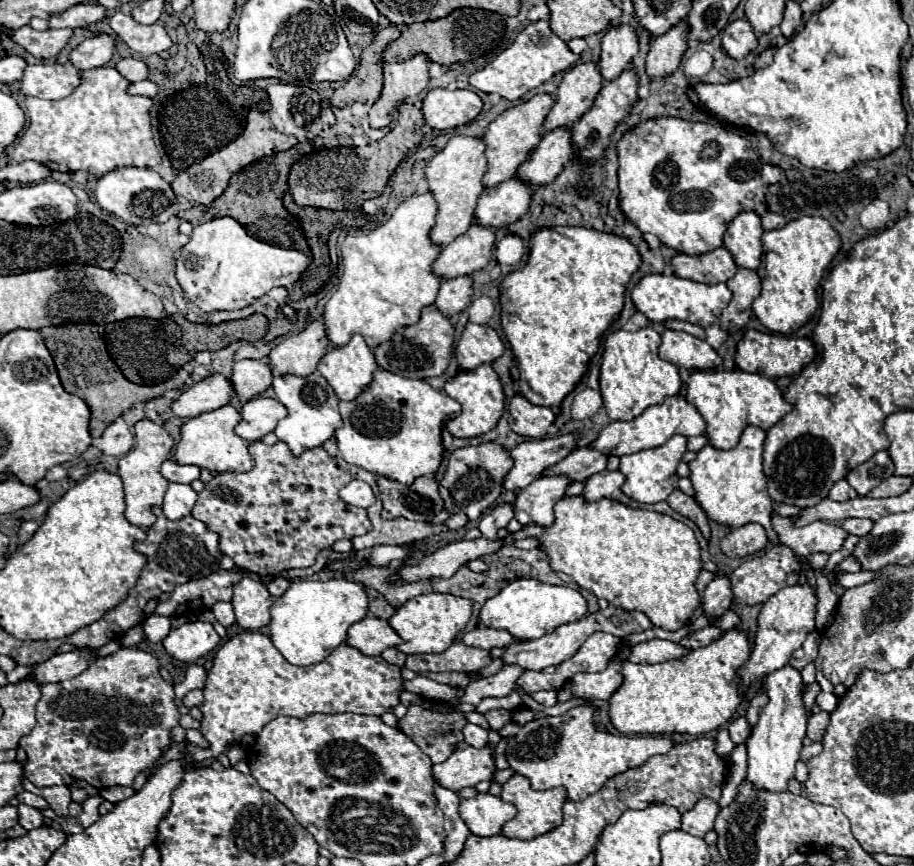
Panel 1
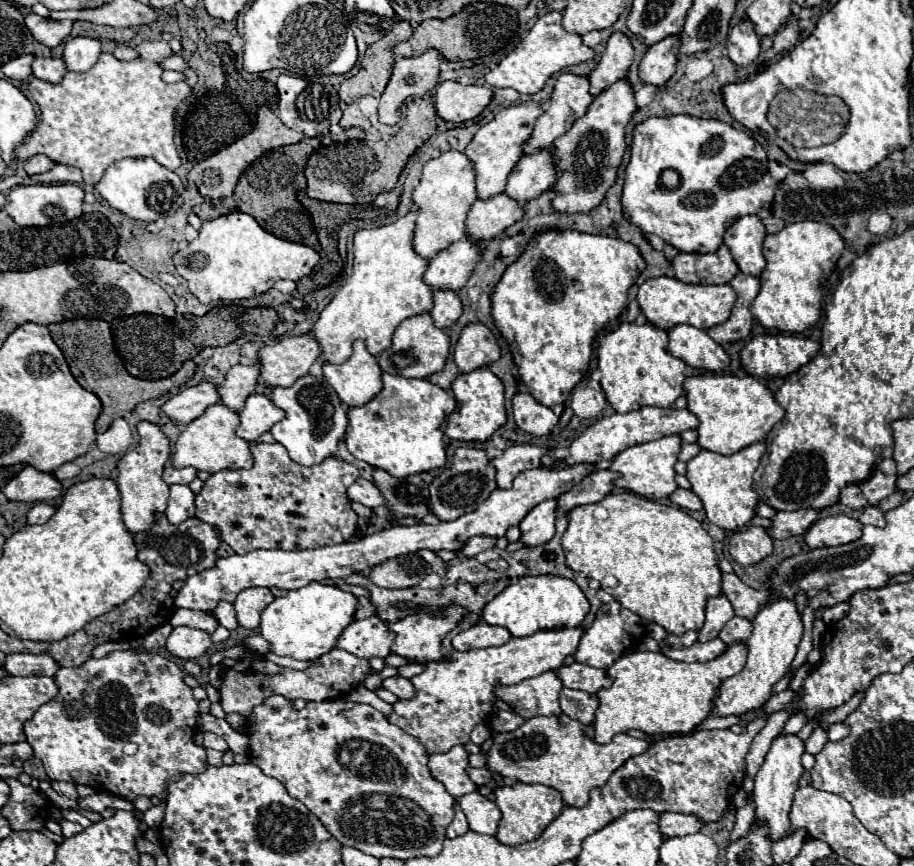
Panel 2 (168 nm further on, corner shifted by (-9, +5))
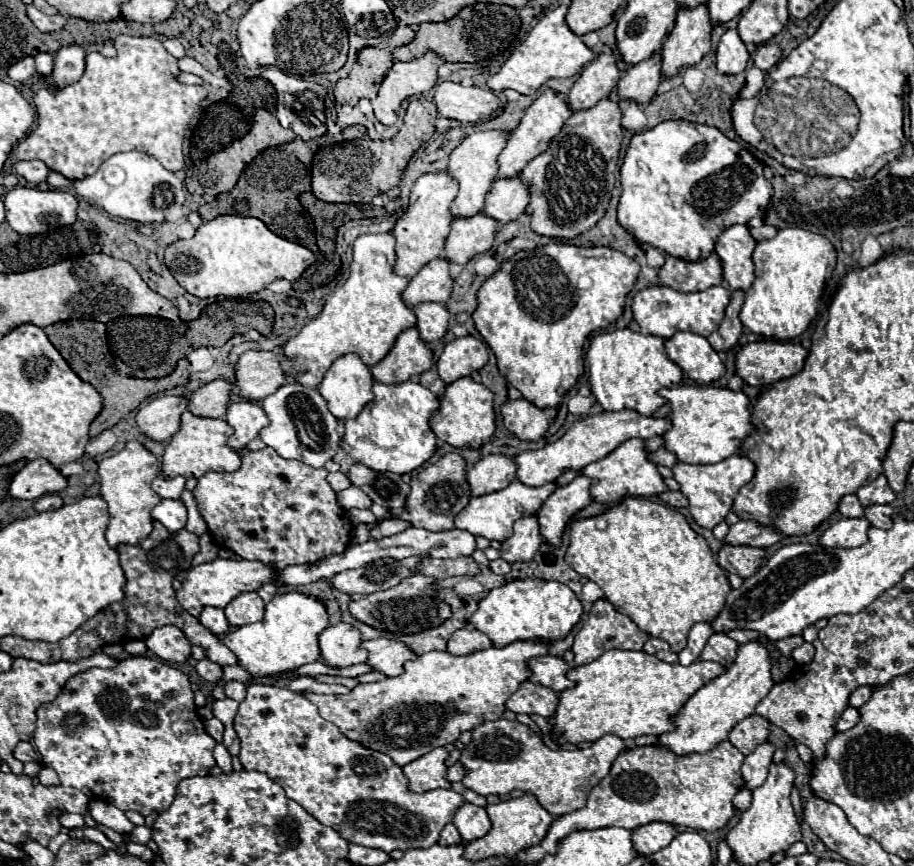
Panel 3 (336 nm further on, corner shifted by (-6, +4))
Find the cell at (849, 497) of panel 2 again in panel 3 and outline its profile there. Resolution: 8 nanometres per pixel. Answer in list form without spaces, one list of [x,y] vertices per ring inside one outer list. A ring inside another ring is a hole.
[[[845,495],[845,497],[841,499],[841,503],[839,503],[839,513],[841,513],[843,517],[855,519],[855,517],[863,517],[865,509],[861,507],[857,495]]]

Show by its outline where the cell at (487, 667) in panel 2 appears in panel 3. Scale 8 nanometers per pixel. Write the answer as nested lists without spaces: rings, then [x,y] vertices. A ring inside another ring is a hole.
[[[517,641],[507,647],[491,647],[485,651],[477,651],[471,655],[455,657],[447,651],[429,651],[419,655],[413,661],[405,663],[405,671],[397,677],[387,677],[377,683],[359,683],[355,685],[347,695],[317,695],[307,693],[305,697],[317,705],[319,715],[333,725],[339,727],[339,731],[367,749],[379,751],[389,755],[397,765],[407,765],[425,753],[453,743],[463,731],[471,731],[475,725],[483,721],[495,721],[501,719],[505,713],[505,701],[517,691],[519,683],[527,681],[531,677],[527,661],[529,657],[545,655],[549,645],[535,643],[535,641]]]

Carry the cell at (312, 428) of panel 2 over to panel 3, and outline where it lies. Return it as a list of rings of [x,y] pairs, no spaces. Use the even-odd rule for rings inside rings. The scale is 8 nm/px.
[[[297,383],[283,385],[273,395],[265,397],[261,407],[271,423],[261,429],[259,437],[283,459],[297,459],[309,467],[325,467],[325,463],[333,459],[341,441],[337,435],[339,421],[329,413],[327,403],[317,389],[301,387]]]

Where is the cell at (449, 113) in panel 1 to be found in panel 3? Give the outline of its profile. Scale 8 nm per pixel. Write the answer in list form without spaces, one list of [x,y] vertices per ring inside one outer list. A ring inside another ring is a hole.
[[[437,83],[433,101],[441,117],[457,119],[461,123],[487,121],[499,107],[499,99],[491,89],[463,87],[459,83]]]

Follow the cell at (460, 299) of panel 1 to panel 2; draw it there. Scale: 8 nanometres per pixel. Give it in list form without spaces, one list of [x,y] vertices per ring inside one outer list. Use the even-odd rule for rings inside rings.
[[[436,290],[432,320],[438,328],[450,328],[462,316],[462,300],[454,290]]]

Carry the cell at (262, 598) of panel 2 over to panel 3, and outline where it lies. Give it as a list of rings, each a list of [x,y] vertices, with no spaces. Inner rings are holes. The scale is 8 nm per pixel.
[[[251,591],[235,597],[227,607],[225,607],[225,617],[233,627],[241,627],[247,623],[257,623],[263,617],[263,607],[265,603],[261,597]]]

